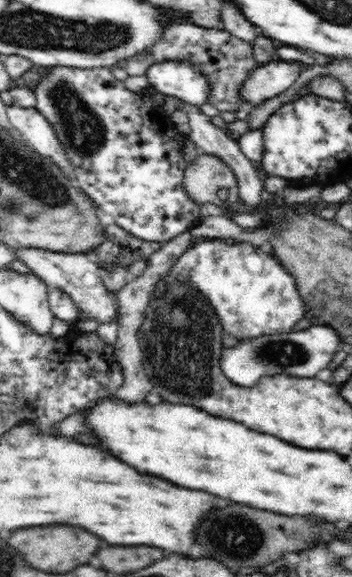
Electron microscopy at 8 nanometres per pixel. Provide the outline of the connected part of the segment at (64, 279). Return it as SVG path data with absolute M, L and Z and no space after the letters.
M30 248L16 249L16 259L25 263L34 275L38 276L49 289L62 290L79 307L80 313L100 323L118 323L120 319L119 303L116 294L104 286L100 277L99 263L86 258L85 252L55 252Z

